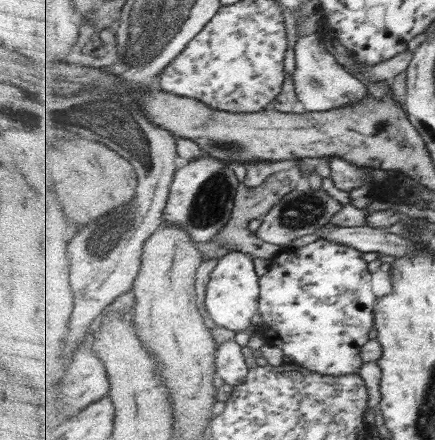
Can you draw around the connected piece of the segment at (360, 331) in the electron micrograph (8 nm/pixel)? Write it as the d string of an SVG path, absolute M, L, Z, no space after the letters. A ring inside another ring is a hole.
M318 238L316 241L297 249L291 250L290 248L284 248L275 259L270 260L268 271L261 277L262 294L258 312L263 319L262 335L264 340L266 342L272 342L279 348L282 348L283 352L287 356L290 356L293 362L309 370L336 377L358 374L359 369L362 368L362 364L364 363L362 359L362 347L366 346L367 342L370 342L371 330L373 330L373 328L375 329L374 310L379 298L374 294L374 287L372 286L373 278L374 276L369 272L367 262L363 260L361 250L357 250L353 246L345 246L338 242Z

